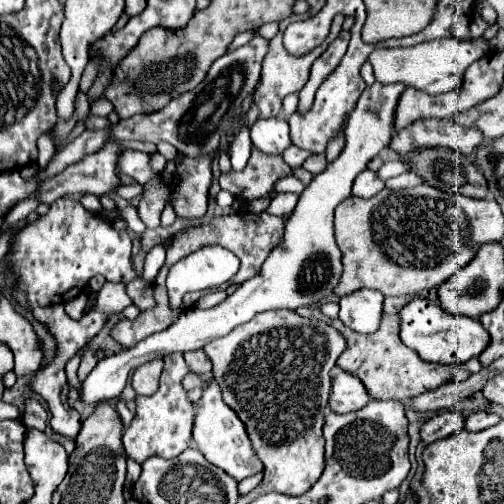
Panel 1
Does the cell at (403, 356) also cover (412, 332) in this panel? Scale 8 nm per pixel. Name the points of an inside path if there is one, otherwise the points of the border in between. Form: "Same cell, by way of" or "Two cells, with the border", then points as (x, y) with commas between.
Two cells, with the border (398, 314), (400, 323), (399, 335), (402, 342), (408, 348), (414, 350), (424, 362), (460, 366)

